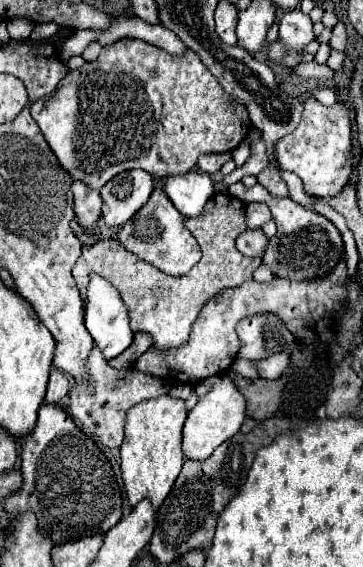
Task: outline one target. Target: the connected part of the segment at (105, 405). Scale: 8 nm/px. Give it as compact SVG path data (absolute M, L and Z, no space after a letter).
M99 348L91 350L91 356L87 360L87 368L91 372L93 388L87 388L85 384L73 384L71 390L71 404L67 412L75 418L79 426L99 436L99 440L107 448L119 448L123 442L123 426L127 418L127 410L139 404L141 400L153 400L169 392L169 384L165 380L159 380L157 376L143 374L137 368L123 368L115 370L107 364L107 360L101 356Z

